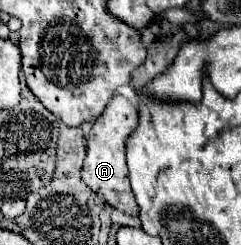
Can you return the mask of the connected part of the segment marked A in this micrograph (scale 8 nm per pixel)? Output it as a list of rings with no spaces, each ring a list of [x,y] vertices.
[[[114,95],[110,103],[106,105],[106,111],[94,121],[94,127],[88,135],[88,147],[86,147],[86,159],[82,167],[82,179],[84,183],[104,197],[104,201],[118,211],[138,217],[138,203],[134,201],[134,193],[128,181],[128,167],[126,167],[126,139],[136,131],[138,127],[138,107],[122,97]]]

